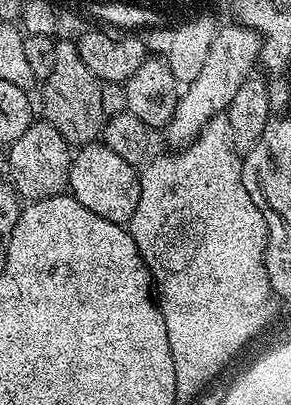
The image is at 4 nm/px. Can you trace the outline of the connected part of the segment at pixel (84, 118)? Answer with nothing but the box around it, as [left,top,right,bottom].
[40,41,107,148]

